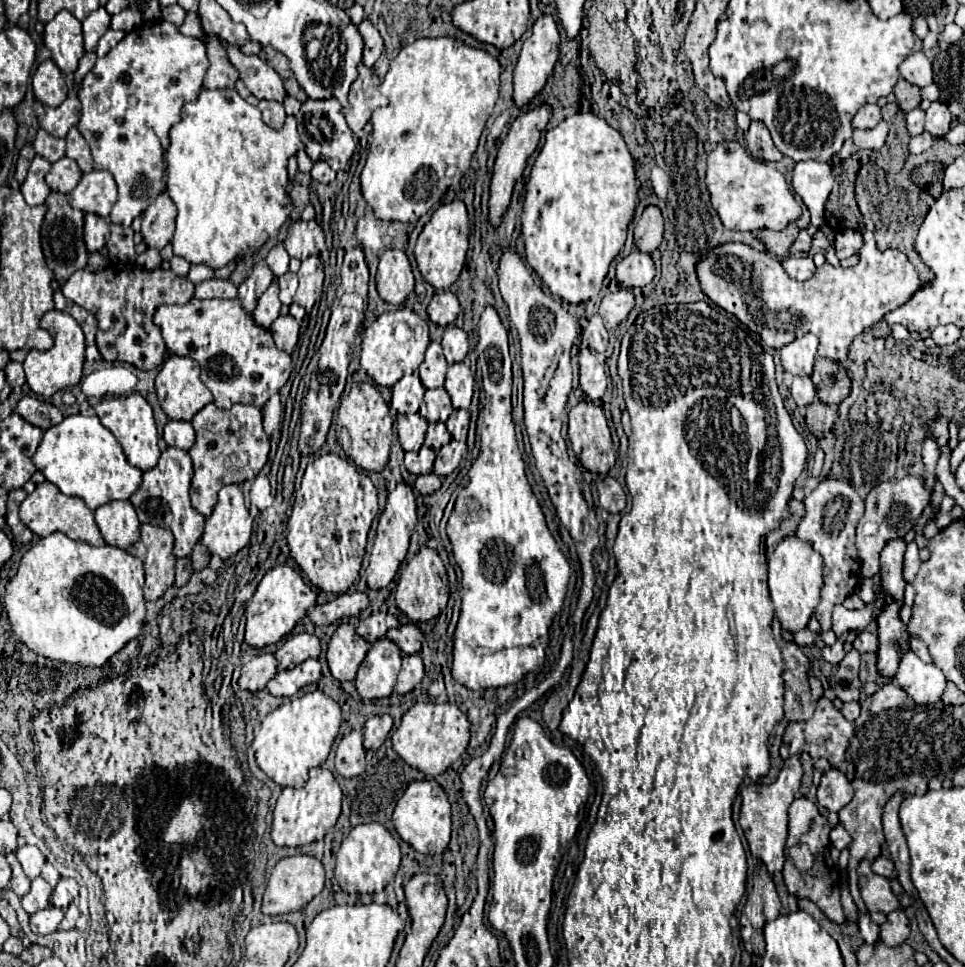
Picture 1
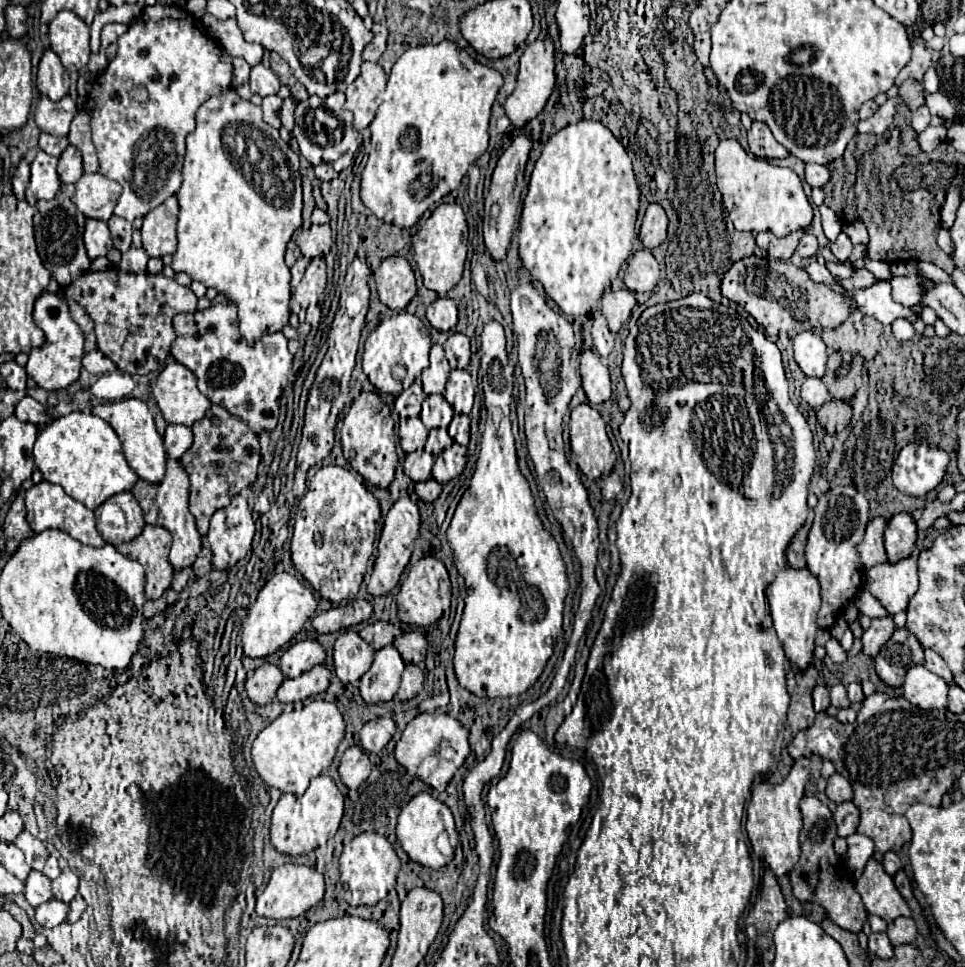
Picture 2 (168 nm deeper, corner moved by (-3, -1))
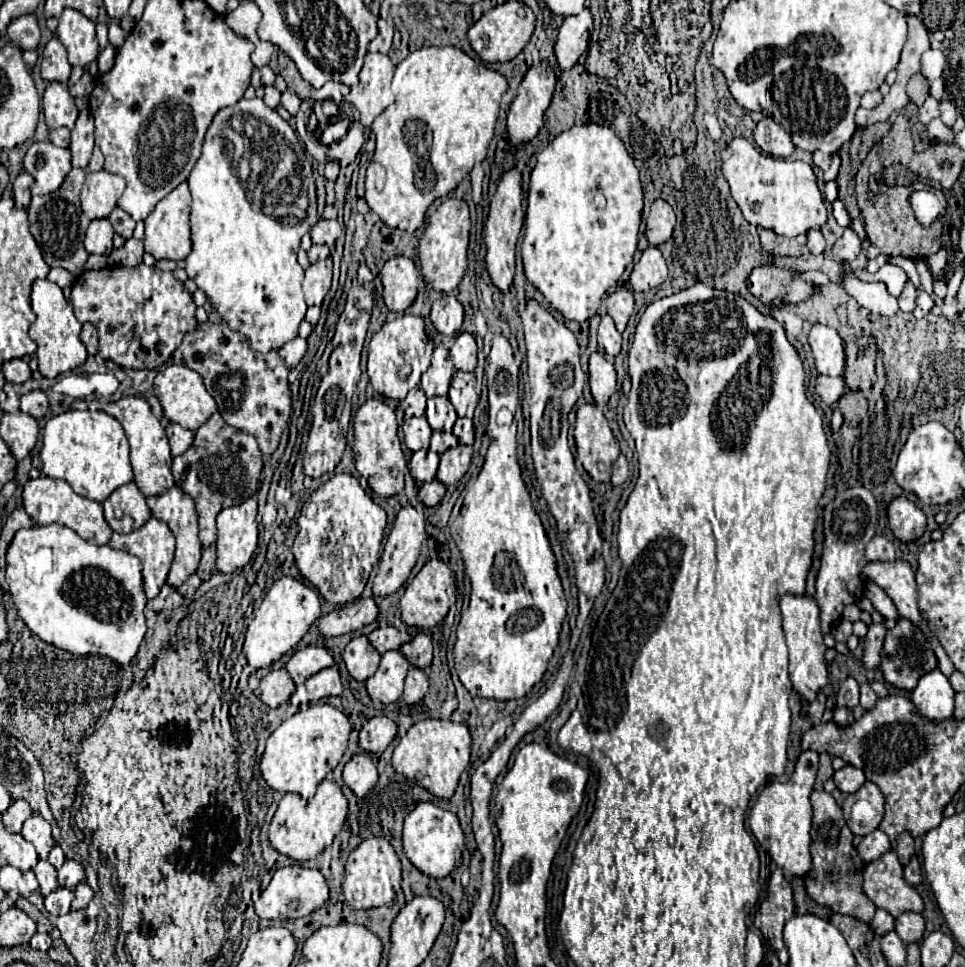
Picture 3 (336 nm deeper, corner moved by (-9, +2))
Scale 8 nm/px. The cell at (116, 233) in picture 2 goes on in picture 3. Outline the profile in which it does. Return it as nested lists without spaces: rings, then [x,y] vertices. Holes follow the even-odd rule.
[[[119,207],[113,209],[113,213],[109,215],[109,221],[115,229],[115,233],[119,233],[123,239],[131,239],[133,237],[133,229],[135,229],[135,221],[131,215],[127,215],[125,211],[121,211]]]

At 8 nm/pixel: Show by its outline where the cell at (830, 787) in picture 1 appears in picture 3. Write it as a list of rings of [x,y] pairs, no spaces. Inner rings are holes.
[[[845,765],[843,769],[835,771],[833,781],[841,793],[849,795],[855,793],[865,783],[865,775],[861,775],[861,771],[857,771],[853,765]]]

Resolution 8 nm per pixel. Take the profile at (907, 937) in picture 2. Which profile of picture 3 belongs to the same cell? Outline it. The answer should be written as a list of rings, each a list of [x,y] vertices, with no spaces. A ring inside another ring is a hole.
[[[903,913],[895,919],[895,933],[901,937],[903,943],[921,943],[925,931],[925,921],[919,913]]]

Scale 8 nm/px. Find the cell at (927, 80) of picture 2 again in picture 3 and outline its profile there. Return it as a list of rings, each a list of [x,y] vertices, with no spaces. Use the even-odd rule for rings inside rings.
[[[929,49],[929,51],[923,53],[921,63],[923,63],[921,73],[923,73],[929,81],[933,81],[933,79],[939,79],[939,77],[941,77],[947,59],[945,59],[945,55],[943,55],[941,49]]]

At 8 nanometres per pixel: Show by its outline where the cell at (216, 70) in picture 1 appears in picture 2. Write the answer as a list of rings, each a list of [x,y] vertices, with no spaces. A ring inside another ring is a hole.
[[[227,58],[233,64],[233,86],[241,86],[249,82],[249,70],[251,66],[243,58]]]

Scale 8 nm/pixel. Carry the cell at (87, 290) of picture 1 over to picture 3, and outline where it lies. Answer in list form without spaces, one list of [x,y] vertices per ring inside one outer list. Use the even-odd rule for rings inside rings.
[[[107,267],[77,277],[69,303],[79,321],[91,321],[99,333],[99,355],[125,369],[157,369],[181,345],[187,331],[197,325],[193,295],[171,271],[157,267]]]

